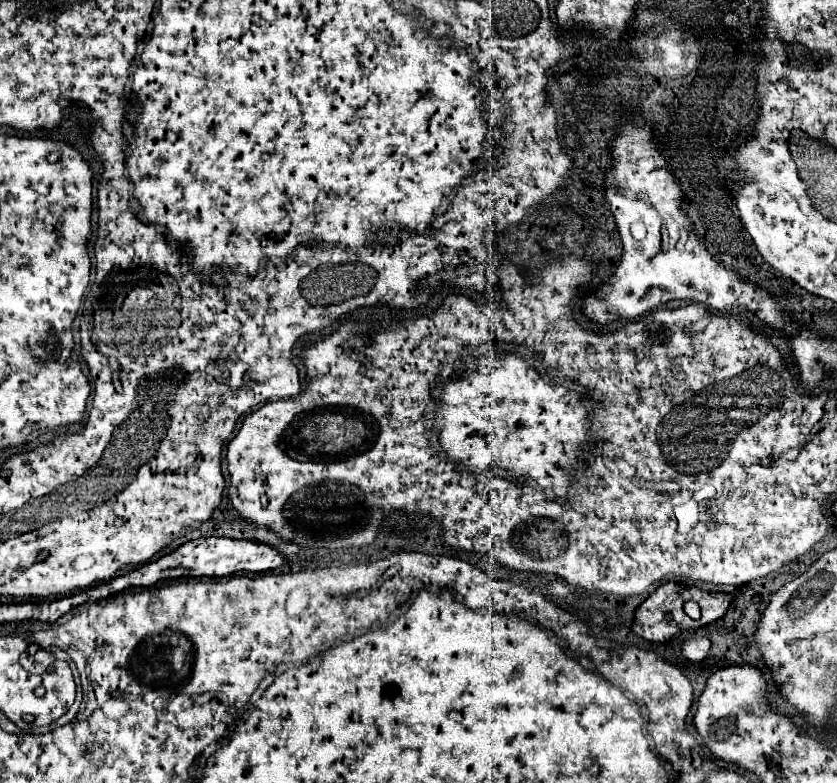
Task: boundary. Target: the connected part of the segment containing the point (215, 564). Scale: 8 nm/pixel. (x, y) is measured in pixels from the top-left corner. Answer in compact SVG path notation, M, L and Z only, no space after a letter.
M208 537L208 539L196 539L196 541L188 541L184 545L180 545L178 549L170 551L168 555L146 563L126 575L120 575L112 581L100 583L96 587L92 587L90 591L94 591L94 599L104 599L108 595L120 593L122 589L130 587L130 585L142 585L142 587L150 587L156 585L162 579L180 579L180 577L228 577L234 575L236 571L252 571L252 573L262 573L268 569L276 569L282 567L286 561L284 557L262 543L254 543L254 541L236 541L236 539L226 539L226 537Z

